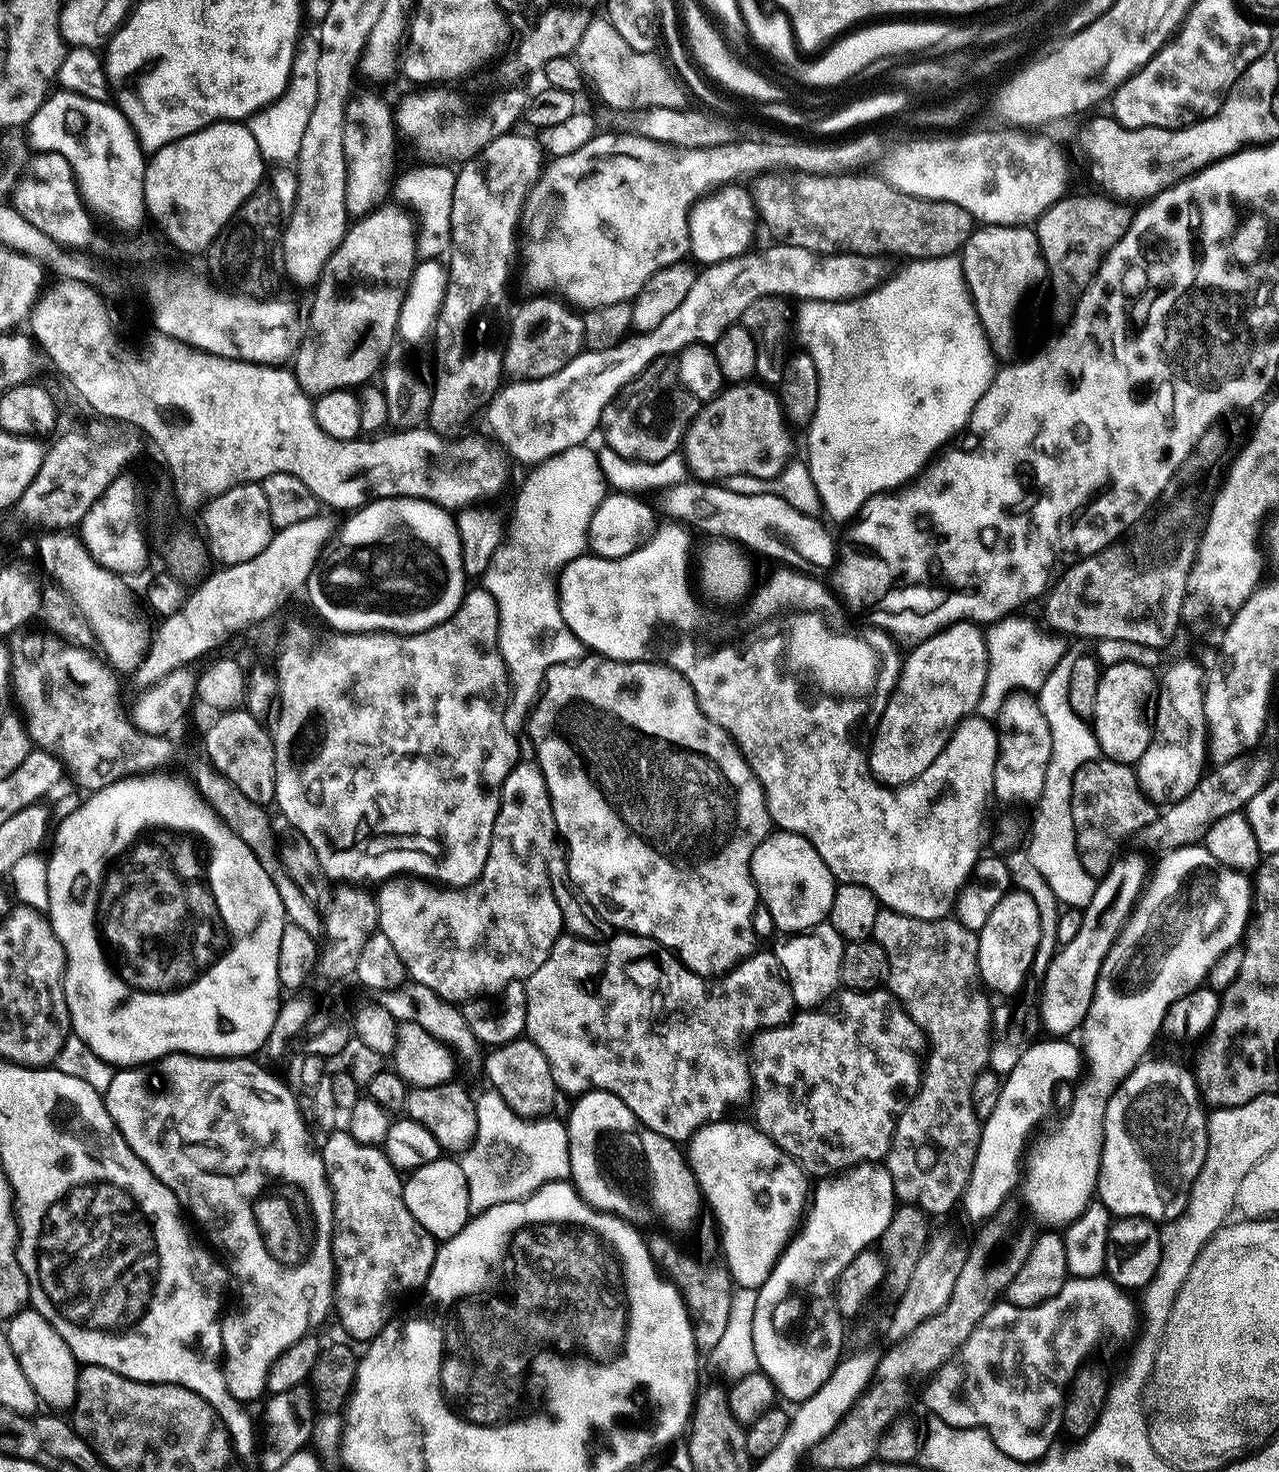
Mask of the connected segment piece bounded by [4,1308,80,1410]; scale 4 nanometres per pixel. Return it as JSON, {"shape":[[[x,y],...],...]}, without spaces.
{"shape":[[[25,1308],[11,1317],[7,1321],[4,1331],[7,1334],[7,1342],[10,1343],[11,1353],[18,1359],[18,1364],[22,1367],[23,1374],[26,1375],[27,1381],[30,1382],[37,1399],[44,1405],[48,1404],[52,1410],[69,1409],[76,1400],[77,1394],[77,1374],[79,1372],[79,1363],[74,1359],[73,1352],[66,1342],[62,1341],[62,1336],[37,1311],[31,1308]]]}

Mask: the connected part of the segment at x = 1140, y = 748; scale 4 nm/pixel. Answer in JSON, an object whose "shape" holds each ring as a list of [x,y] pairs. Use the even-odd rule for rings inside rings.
{"shape":[[[1120,660],[1101,671],[1090,723],[1100,751],[1105,757],[1109,756],[1109,761],[1135,766],[1140,763],[1142,754],[1146,754],[1146,746],[1150,746],[1152,741],[1154,693],[1157,688],[1157,673],[1132,660]]]}

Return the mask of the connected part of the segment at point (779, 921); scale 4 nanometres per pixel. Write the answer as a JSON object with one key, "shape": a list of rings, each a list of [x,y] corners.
{"shape":[[[783,830],[769,832],[768,837],[758,846],[758,850],[754,850],[752,881],[756,883],[759,903],[764,904],[766,910],[770,910],[770,918],[774,918],[774,926],[784,934],[806,932],[810,928],[817,928],[819,924],[825,923],[830,914],[830,902],[834,902],[838,883],[836,877],[830,874],[826,862],[822,862],[818,850],[814,850],[814,846],[808,839],[797,832]]]}

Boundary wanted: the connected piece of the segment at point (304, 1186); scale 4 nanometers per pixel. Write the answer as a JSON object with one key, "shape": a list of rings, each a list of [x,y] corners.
{"shape":[[[175,1052],[154,1060],[147,1066],[133,1066],[113,1071],[110,1086],[103,1092],[104,1105],[110,1118],[118,1126],[122,1138],[142,1158],[142,1162],[174,1194],[181,1209],[200,1223],[200,1228],[212,1239],[211,1247],[226,1261],[226,1267],[234,1281],[234,1288],[240,1291],[240,1308],[229,1307],[223,1313],[220,1329],[224,1347],[224,1377],[230,1394],[241,1402],[256,1400],[266,1392],[267,1374],[274,1362],[296,1345],[310,1329],[323,1322],[334,1308],[336,1298],[336,1259],[332,1255],[332,1233],[336,1223],[335,1202],[332,1201],[332,1187],[324,1169],[324,1160],[317,1145],[312,1145],[310,1125],[304,1121],[296,1101],[297,1093],[291,1092],[272,1072],[267,1072],[252,1058],[213,1058],[211,1056],[189,1056],[186,1052]]]}

